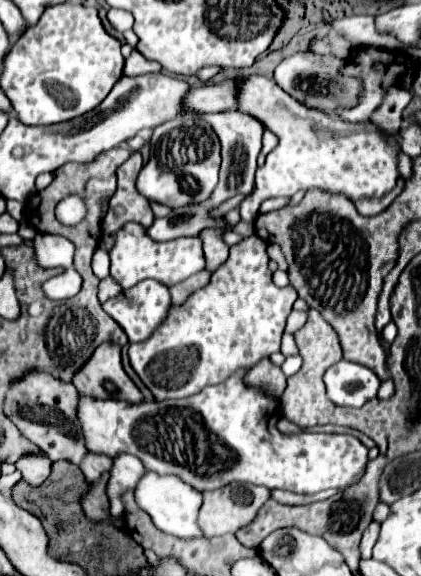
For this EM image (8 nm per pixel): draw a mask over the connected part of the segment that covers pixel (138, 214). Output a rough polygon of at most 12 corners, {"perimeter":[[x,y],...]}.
{"perimeter":[[131,152],[117,170],[117,190],[101,224],[115,234],[125,222],[153,224],[149,200],[135,188],[143,166]]}

